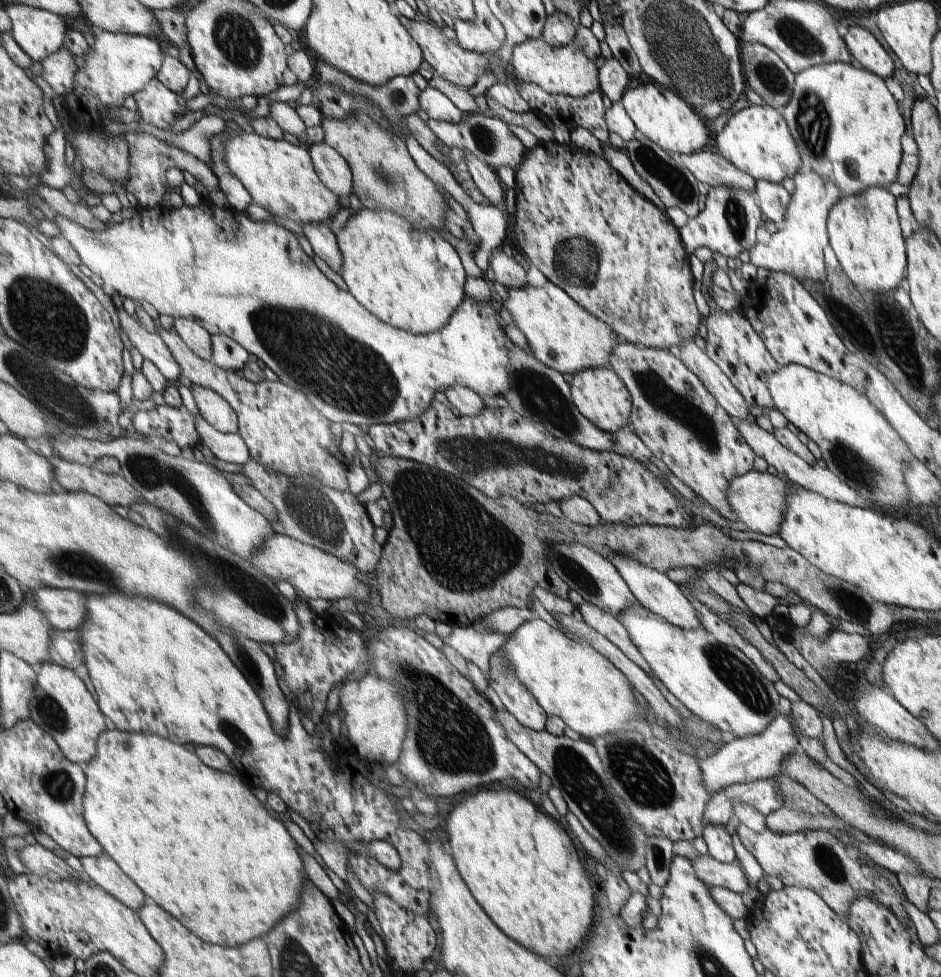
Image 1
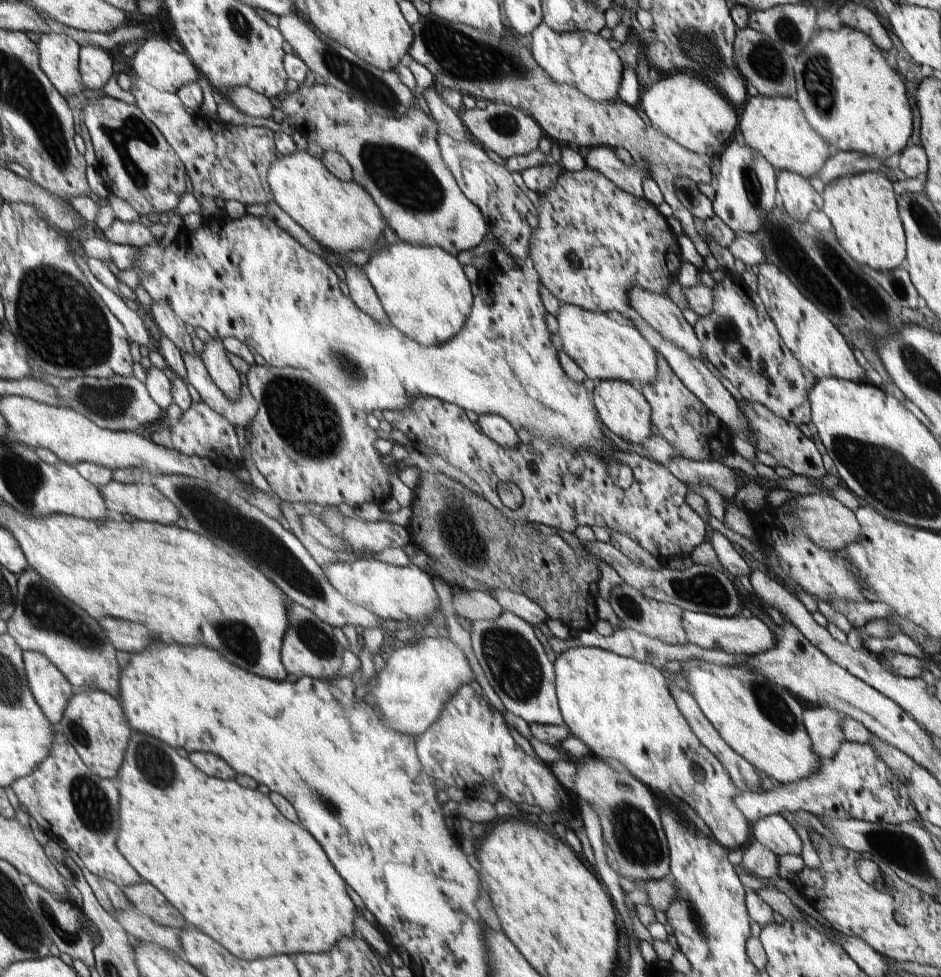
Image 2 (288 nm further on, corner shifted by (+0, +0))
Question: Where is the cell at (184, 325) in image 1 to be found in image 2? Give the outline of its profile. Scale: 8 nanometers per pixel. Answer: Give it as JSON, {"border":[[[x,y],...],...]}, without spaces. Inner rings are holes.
{"border":[[[209,340],[203,344],[201,354],[197,354],[209,374],[209,378],[213,380],[213,384],[229,398],[229,400],[237,400],[239,392],[241,392],[241,384],[239,384],[239,372],[231,366],[227,352],[223,348],[221,340]]]}

